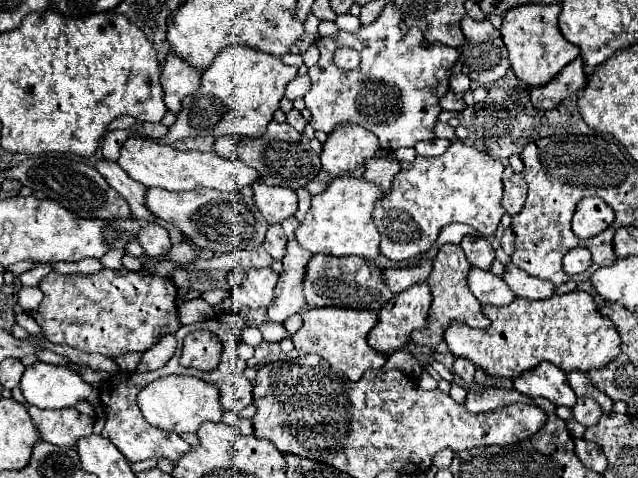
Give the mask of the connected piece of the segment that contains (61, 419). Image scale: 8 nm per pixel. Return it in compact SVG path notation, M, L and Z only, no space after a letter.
M28 407L30 417L34 419L40 435L44 441L52 445L76 447L80 437L92 435L94 419L88 415L78 413L76 409L38 409Z

